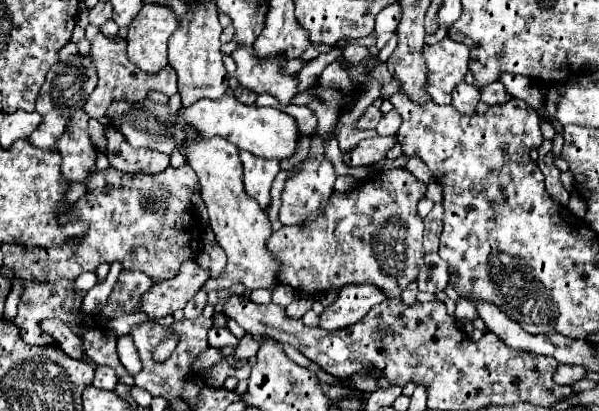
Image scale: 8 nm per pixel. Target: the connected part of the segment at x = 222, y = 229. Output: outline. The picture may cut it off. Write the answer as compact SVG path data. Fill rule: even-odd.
M199 133L187 135L191 139L185 141L183 153L187 157L187 163L193 167L193 171L199 177L201 185L201 197L209 211L209 223L217 237L217 243L227 253L227 267L217 279L209 279L201 289L205 293L209 291L223 291L237 283L243 283L249 291L265 287L273 289L277 279L279 261L273 259L273 255L267 251L265 243L271 237L271 223L267 219L267 213L259 209L255 199L249 199L243 189L243 163L239 159L239 149L229 143L227 139L211 137L205 139Z

